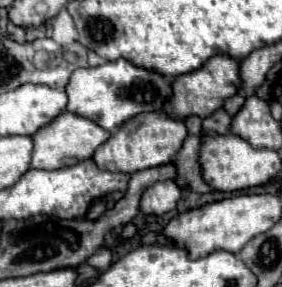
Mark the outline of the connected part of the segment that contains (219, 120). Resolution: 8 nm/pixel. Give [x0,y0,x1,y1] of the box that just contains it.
[204,109,232,135]

